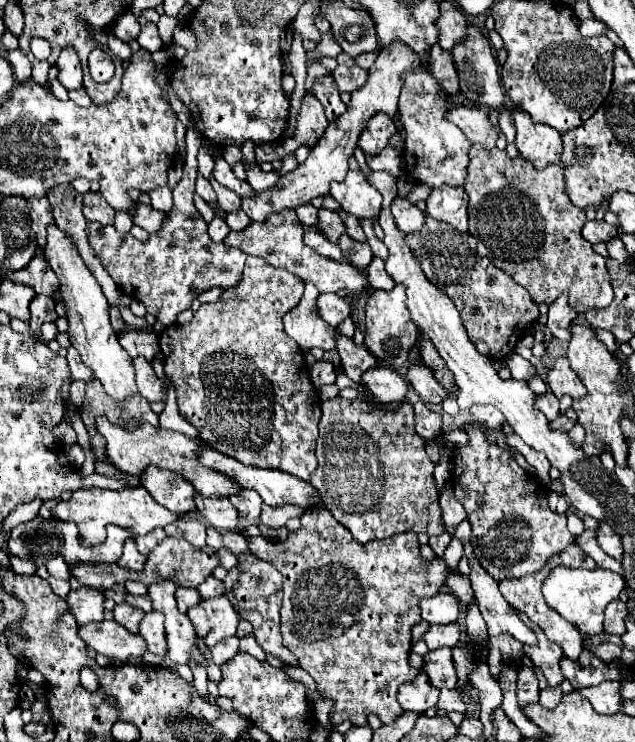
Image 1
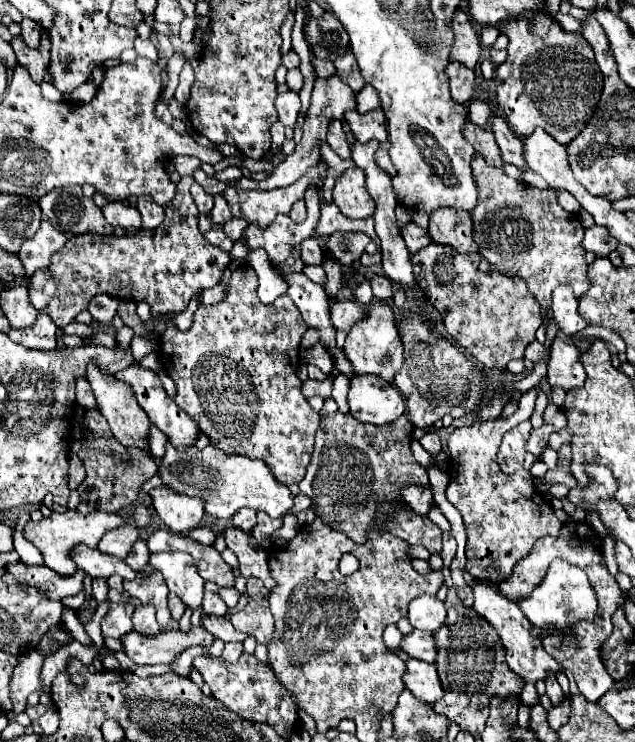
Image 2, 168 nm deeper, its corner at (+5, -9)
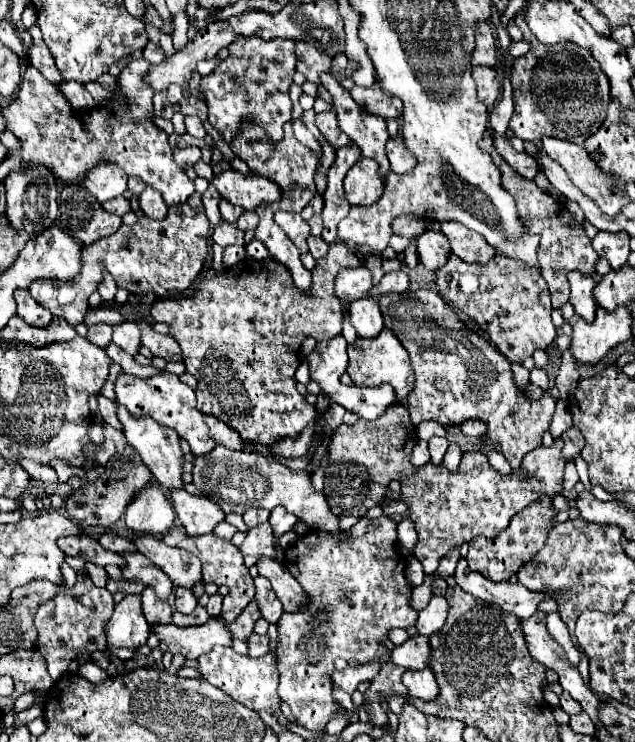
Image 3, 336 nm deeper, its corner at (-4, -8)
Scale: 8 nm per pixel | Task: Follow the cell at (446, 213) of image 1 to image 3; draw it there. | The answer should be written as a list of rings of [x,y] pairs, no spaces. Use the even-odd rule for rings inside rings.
[[[442,222],[440,224],[442,234],[452,244],[452,252],[466,262],[476,262],[476,264],[486,264],[488,260],[494,258],[494,248],[476,232],[470,232],[466,226],[458,222]]]

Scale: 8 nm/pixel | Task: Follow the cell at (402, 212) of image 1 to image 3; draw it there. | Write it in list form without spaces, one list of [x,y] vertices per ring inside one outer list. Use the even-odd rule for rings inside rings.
[[[434,230],[422,232],[418,236],[416,248],[418,248],[420,262],[432,272],[442,268],[442,264],[446,264],[448,256],[450,256],[450,242],[446,240],[446,236],[442,232],[434,232]]]

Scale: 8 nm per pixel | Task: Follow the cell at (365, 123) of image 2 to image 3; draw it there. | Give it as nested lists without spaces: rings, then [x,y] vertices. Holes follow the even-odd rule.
[[[376,82],[374,86],[370,88],[364,88],[364,86],[354,86],[350,90],[352,98],[360,104],[366,104],[366,108],[370,112],[374,112],[376,116],[382,116],[382,118],[400,118],[402,114],[402,100],[400,98],[394,98],[386,92],[382,92],[380,84]]]

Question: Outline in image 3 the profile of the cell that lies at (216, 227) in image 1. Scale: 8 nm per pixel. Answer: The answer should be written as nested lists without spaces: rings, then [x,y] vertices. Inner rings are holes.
[[[220,222],[218,228],[212,232],[212,240],[220,246],[230,246],[230,244],[244,244],[244,232],[236,224],[226,224]]]

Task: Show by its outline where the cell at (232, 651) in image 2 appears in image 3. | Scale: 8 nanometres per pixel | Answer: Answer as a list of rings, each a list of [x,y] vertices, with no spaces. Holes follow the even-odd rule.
[[[252,634],[248,638],[248,646],[250,646],[250,658],[258,658],[270,652],[270,638],[268,636],[260,636],[260,634]]]

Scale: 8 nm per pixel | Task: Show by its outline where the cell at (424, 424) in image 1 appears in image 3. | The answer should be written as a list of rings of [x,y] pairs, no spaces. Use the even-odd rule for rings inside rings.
[[[430,438],[428,444],[430,444],[430,456],[432,456],[430,462],[442,462],[444,452],[448,448],[448,440],[446,438]]]

